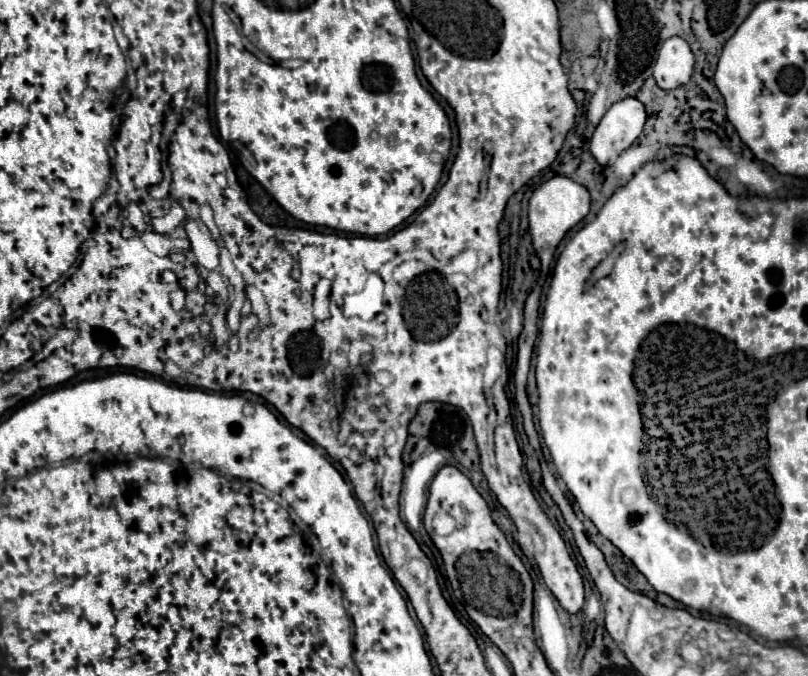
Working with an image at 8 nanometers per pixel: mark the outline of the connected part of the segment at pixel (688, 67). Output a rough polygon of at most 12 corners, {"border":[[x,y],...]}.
{"border":[[680,36],[662,44],[656,84],[674,90],[690,80],[694,54]]}

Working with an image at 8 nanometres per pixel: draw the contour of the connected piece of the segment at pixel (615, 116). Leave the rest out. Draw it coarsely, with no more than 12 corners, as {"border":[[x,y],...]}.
{"border":[[628,96],[612,104],[590,140],[598,164],[642,134],[646,110]]}

